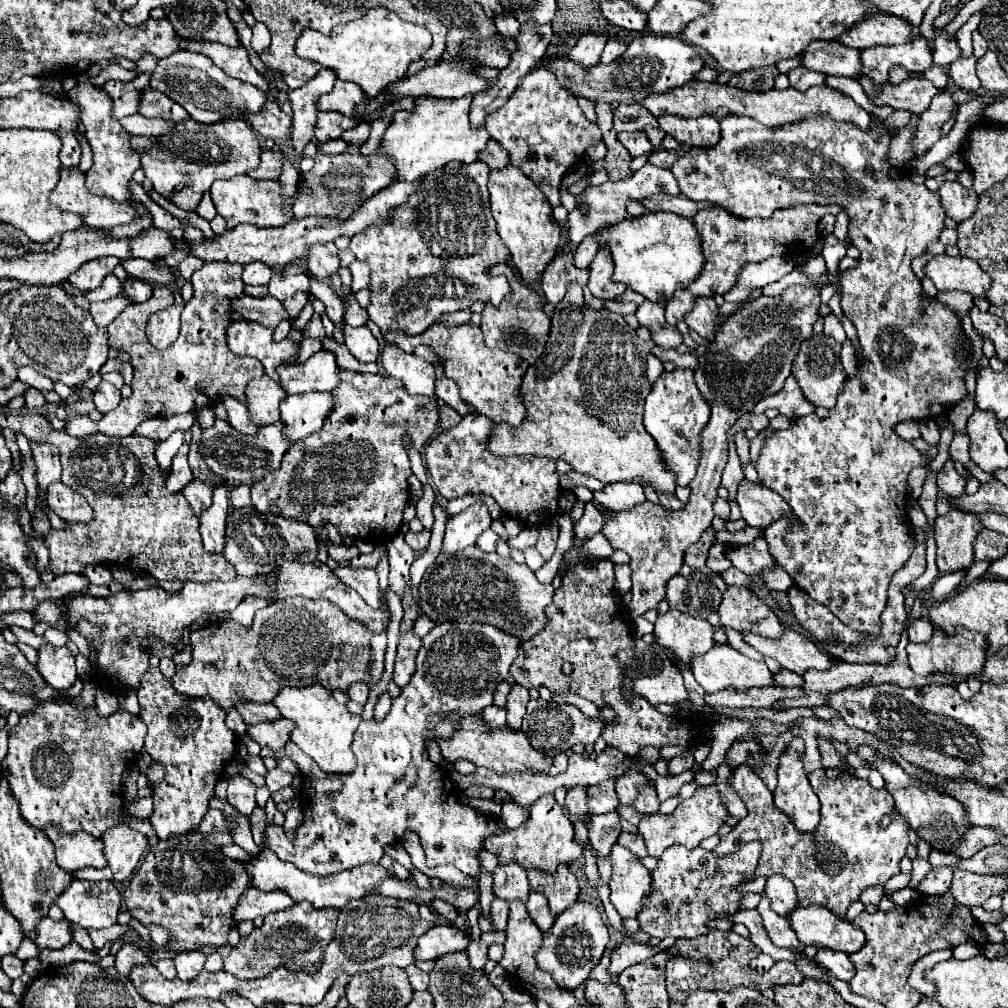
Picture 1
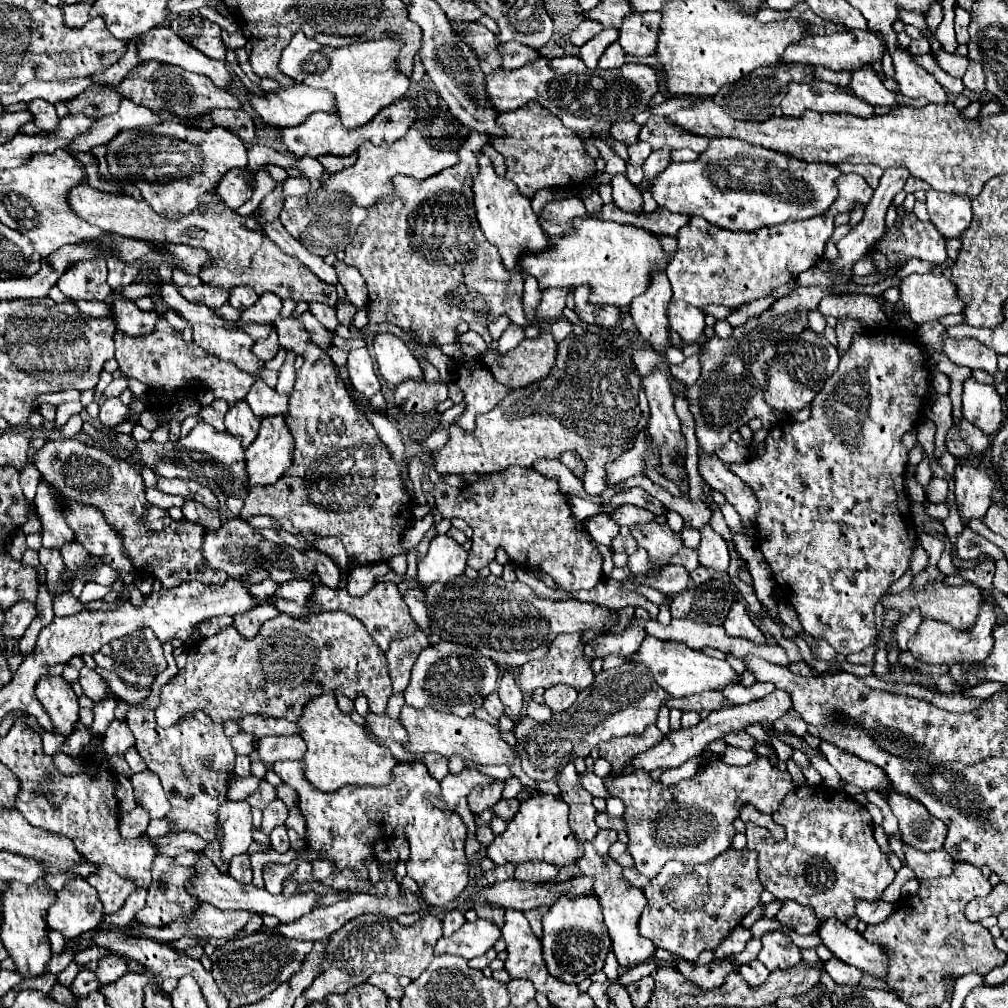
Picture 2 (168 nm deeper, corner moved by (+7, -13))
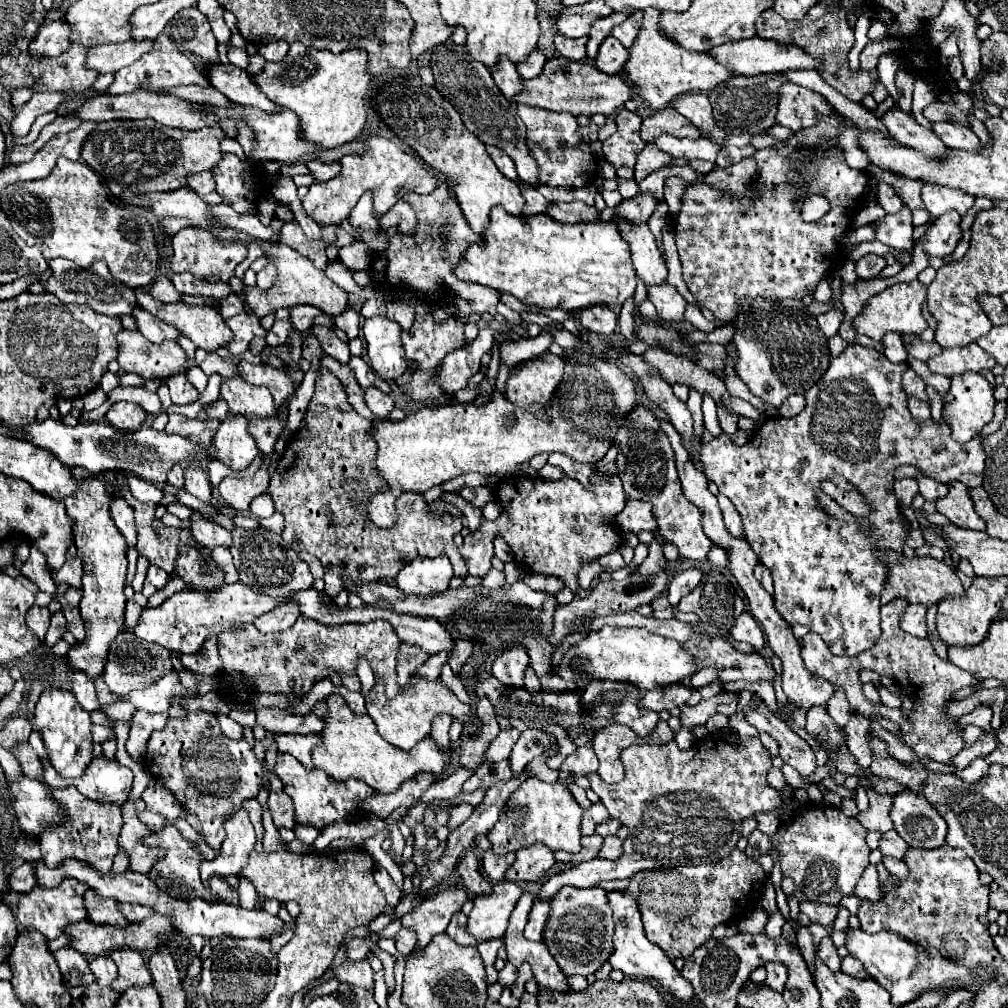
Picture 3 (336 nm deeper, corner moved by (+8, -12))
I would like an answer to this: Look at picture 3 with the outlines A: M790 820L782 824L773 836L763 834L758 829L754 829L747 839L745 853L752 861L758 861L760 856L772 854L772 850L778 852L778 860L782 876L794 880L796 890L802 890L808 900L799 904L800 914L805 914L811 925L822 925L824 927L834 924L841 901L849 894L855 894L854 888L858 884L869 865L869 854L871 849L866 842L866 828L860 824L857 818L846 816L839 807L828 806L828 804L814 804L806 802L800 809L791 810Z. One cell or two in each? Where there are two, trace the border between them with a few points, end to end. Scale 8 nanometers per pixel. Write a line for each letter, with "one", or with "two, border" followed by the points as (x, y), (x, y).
A: two, border (808, 900), (829, 903), (838, 907)

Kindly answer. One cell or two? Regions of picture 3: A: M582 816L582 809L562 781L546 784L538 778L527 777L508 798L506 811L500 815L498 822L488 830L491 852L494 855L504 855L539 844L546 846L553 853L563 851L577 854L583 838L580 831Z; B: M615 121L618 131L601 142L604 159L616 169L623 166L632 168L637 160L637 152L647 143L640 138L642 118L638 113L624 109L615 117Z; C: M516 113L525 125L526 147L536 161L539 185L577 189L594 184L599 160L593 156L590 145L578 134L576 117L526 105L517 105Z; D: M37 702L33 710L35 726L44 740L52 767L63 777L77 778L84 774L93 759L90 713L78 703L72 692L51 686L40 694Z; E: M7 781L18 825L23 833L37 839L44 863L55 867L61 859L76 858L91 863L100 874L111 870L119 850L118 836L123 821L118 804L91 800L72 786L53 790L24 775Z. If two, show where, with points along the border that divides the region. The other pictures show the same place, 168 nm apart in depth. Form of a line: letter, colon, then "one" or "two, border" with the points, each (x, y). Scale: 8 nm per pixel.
A: one
B: one
C: one
D: one
E: two, border (49, 788), (48, 792), (61, 819), (57, 824), (46, 825), (37, 837)

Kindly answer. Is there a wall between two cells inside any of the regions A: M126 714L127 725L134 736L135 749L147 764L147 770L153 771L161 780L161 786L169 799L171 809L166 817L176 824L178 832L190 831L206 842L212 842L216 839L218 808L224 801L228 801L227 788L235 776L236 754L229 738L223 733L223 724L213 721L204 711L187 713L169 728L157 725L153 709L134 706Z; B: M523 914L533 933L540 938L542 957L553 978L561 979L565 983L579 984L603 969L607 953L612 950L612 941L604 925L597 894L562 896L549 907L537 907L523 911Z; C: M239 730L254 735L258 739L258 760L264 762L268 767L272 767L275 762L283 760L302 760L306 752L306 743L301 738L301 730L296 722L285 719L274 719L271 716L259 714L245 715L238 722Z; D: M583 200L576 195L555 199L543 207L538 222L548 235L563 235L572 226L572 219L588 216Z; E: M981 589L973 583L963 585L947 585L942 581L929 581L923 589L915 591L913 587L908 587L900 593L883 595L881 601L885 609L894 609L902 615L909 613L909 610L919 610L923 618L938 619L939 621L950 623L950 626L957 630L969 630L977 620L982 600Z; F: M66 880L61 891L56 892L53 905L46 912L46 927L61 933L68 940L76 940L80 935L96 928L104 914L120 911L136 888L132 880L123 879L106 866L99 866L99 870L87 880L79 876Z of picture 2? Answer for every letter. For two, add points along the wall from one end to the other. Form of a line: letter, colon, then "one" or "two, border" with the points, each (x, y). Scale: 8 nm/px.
A: one
B: two, border (548, 907), (541, 918), (541, 937)
C: two, border (299, 734), (267, 735), (258, 740)
D: one
E: one
F: two, border (86, 881), (96, 891), (96, 896), (102, 904), (104, 913)

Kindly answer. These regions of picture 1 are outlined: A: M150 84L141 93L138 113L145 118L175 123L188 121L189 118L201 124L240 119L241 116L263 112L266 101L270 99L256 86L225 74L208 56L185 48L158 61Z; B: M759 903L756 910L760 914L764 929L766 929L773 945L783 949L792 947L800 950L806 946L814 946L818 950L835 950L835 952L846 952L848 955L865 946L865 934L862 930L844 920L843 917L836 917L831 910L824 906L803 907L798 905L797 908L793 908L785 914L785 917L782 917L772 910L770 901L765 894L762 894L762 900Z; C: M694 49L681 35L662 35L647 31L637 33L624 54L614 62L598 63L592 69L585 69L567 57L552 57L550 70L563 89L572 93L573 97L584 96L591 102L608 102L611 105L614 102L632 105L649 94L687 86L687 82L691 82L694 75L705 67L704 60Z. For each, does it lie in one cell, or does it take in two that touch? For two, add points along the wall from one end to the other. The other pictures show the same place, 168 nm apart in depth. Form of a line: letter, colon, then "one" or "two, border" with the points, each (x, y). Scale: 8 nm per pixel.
A: two, border (151, 84), (154, 88), (177, 101), (190, 117)
B: two, border (785, 916), (795, 935), (804, 946)
C: one

